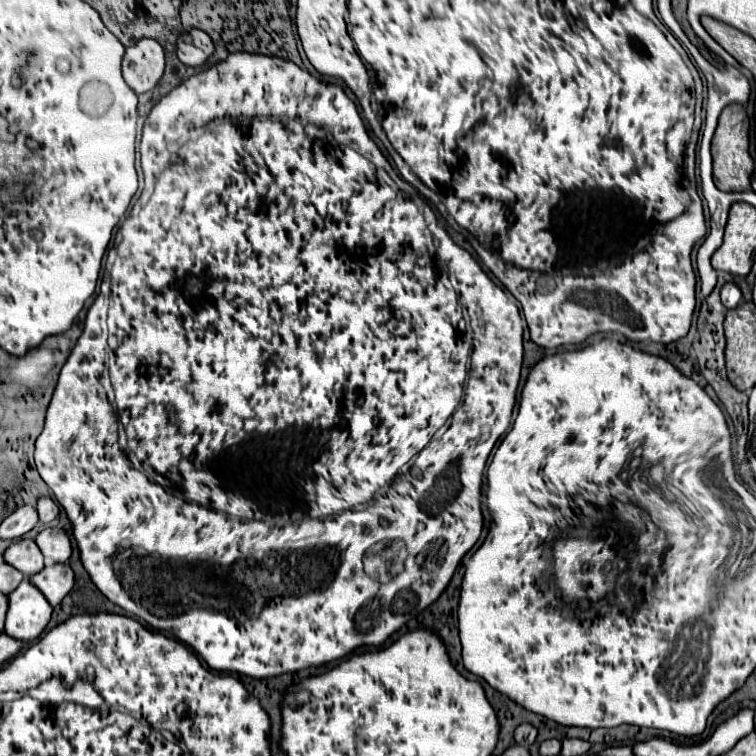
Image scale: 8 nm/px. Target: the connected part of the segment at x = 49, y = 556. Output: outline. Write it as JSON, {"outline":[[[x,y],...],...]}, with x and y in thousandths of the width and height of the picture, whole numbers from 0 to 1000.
{"outline":[[[75,696],[60,698],[49,706],[46,717],[49,717],[52,728],[57,730],[62,746],[73,746],[73,743],[89,746],[89,741],[94,735],[94,714],[83,698],[75,698]]]}

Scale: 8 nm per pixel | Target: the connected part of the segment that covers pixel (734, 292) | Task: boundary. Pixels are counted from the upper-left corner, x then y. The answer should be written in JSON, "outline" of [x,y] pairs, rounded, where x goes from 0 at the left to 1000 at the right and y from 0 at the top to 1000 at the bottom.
{"outline":[[[962,373],[956,381],[954,381],[954,399],[956,405],[964,410],[964,407],[972,407],[980,397],[980,384],[975,381],[972,373]]]}

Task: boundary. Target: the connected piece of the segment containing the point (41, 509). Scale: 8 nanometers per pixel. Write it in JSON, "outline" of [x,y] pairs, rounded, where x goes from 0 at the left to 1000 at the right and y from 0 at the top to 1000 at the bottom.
{"outline":[[[52,659],[49,680],[52,680],[52,690],[54,693],[65,693],[65,690],[70,690],[75,685],[78,669],[67,659]]]}

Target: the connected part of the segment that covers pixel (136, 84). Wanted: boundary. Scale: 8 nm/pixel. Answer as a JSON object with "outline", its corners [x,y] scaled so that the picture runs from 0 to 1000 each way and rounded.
{"outline":[[[187,50],[165,66],[163,103],[179,124],[197,122],[216,101],[218,69],[210,56]]]}

